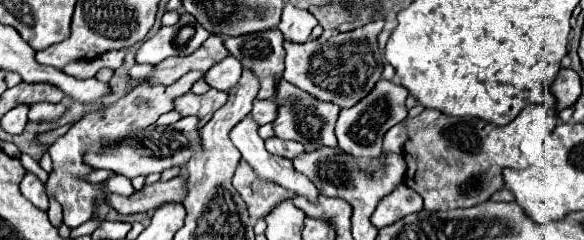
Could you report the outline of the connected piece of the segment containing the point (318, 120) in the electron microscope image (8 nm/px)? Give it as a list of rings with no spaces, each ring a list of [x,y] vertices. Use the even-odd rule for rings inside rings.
[[[280,80],[280,84],[278,84],[276,102],[280,106],[278,118],[274,122],[276,136],[280,136],[284,140],[302,142],[308,152],[314,152],[316,148],[322,148],[322,146],[330,146],[332,148],[332,146],[338,144],[336,134],[334,134],[334,124],[336,124],[340,108],[336,104],[322,104],[316,98],[312,98],[310,94],[306,94],[300,88],[292,86],[286,80]]]

